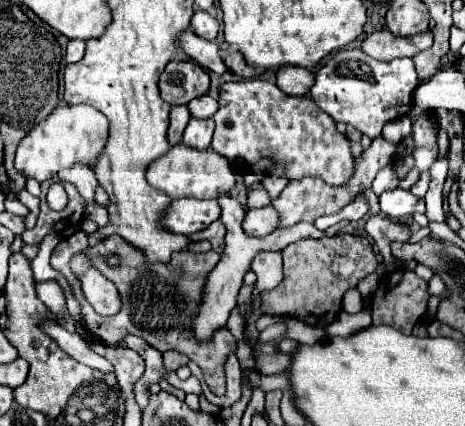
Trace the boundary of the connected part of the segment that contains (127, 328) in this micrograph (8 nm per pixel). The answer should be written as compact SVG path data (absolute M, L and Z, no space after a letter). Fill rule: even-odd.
M77 230L73 236L61 238L61 242L57 244L57 248L51 254L51 266L57 272L61 272L65 276L65 280L69 282L73 296L81 304L81 320L87 324L87 330L91 336L95 336L99 342L105 342L107 346L113 346L115 342L121 342L121 338L125 334L135 334L135 336L143 336L143 340L147 340L159 352L165 352L165 350L181 352L181 354L189 356L203 370L205 382L211 388L211 392L222 396L226 392L223 362L225 362L227 354L231 354L235 350L233 334L227 328L223 328L207 344L199 344L189 334L191 320L195 318L195 312L199 308L199 294L203 292L207 272L217 262L219 262L219 254L215 250L211 250L205 254L181 252L179 256L175 256L175 260L171 260L171 264L143 264L143 256L139 256L139 252L135 252L135 248L127 248L127 244L123 244L123 240L119 236L107 236L97 246L89 248L87 234L83 230ZM79 250L91 252L91 262L121 292L123 308L119 314L101 318L99 314L93 312L93 308L87 302L79 302L79 282L67 268L69 258ZM111 256L119 258L117 266L107 264L107 258L111 258Z

